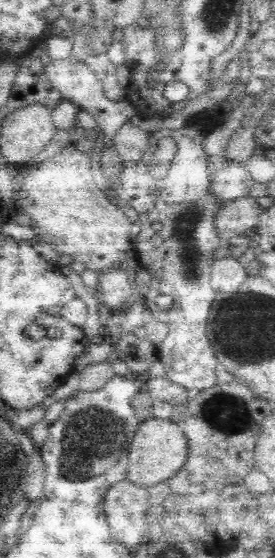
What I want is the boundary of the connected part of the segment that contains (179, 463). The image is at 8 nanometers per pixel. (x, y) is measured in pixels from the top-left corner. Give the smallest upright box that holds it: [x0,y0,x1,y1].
[126,418,189,487]

